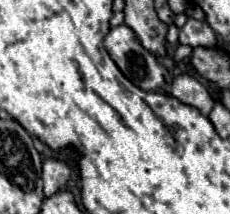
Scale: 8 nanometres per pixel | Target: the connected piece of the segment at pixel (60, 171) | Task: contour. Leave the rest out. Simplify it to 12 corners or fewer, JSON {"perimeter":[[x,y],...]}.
{"perimeter":[[48,158],[42,168],[44,196],[66,186],[70,166]]}

